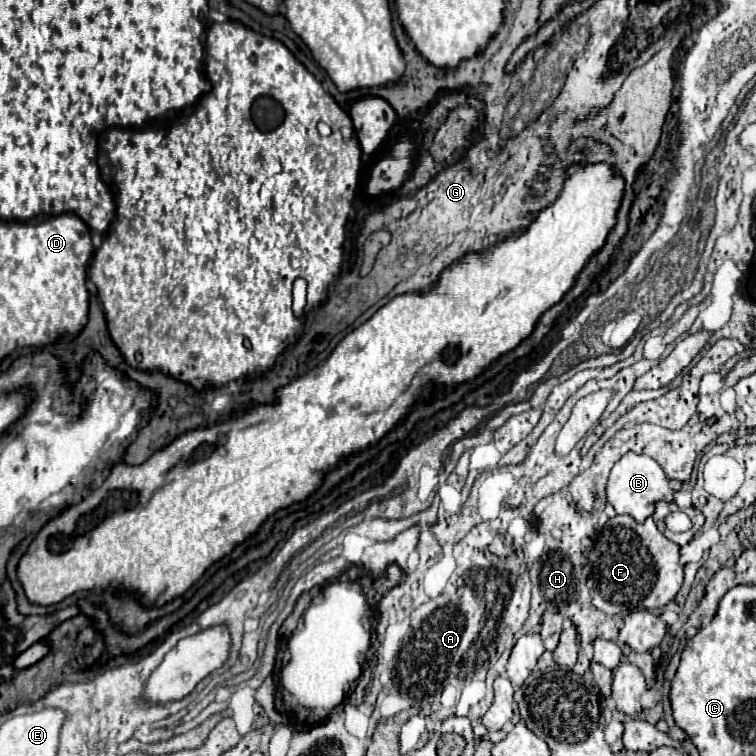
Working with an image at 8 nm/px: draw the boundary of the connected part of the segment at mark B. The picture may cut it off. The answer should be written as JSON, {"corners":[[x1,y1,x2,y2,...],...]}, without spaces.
{"corners":[[628,452,610,470,606,484,606,498,614,506,616,514,630,514,636,522,644,522,644,518,652,516,654,502,658,500,672,502,672,488,668,486,668,478,664,470,660,470,660,464,656,460,648,458,646,454]]}

